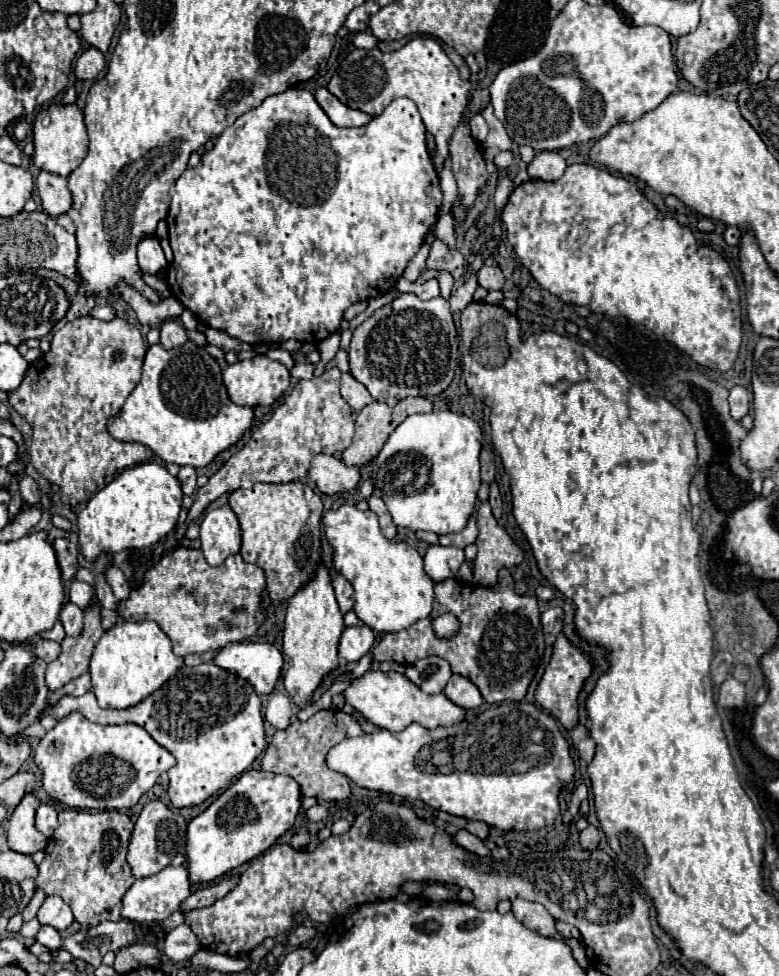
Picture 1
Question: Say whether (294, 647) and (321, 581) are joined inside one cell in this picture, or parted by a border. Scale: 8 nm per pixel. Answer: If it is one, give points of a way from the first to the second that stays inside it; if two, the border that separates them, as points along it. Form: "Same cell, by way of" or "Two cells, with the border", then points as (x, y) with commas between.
Same cell, by way of (295, 649), (311, 634)

